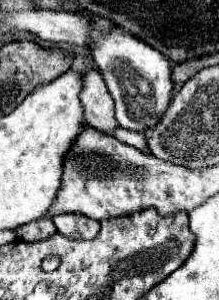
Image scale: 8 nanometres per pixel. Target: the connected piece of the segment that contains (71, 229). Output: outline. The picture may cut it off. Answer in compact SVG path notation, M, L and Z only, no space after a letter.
M60 214L60 216L54 216L52 222L56 224L58 234L68 236L68 238L90 240L100 230L100 222L90 220L86 216L80 216L80 214Z

